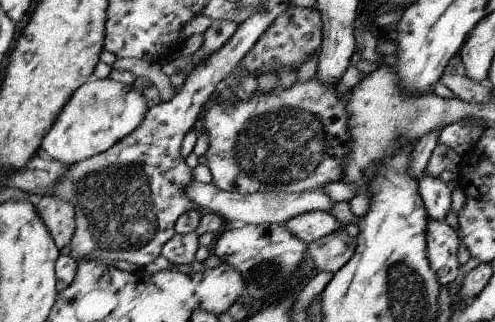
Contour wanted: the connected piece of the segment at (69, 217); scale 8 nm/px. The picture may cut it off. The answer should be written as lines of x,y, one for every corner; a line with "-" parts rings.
48,194
41,197
40,201
34,205
36,214
46,224
58,250
70,245
76,228
72,205
69,202
62,202
56,196
48,196

